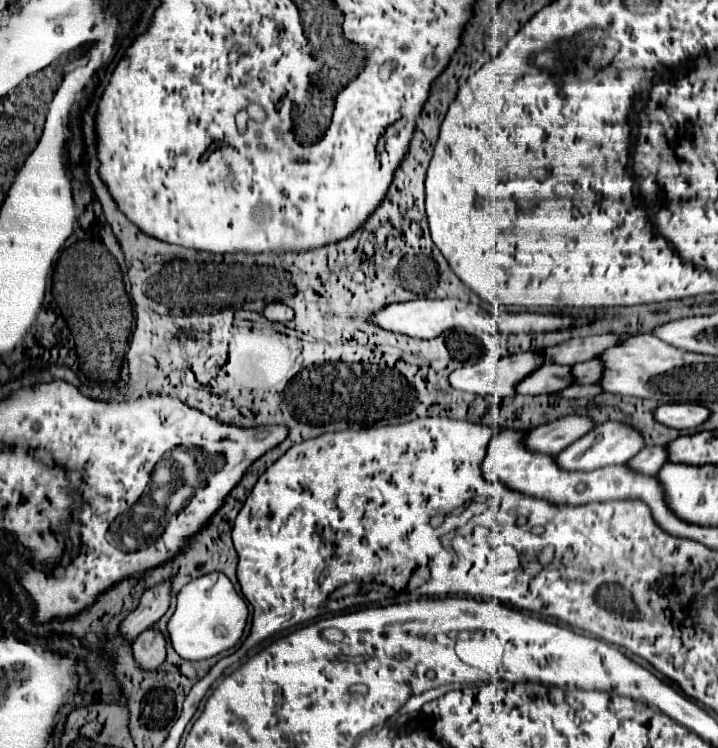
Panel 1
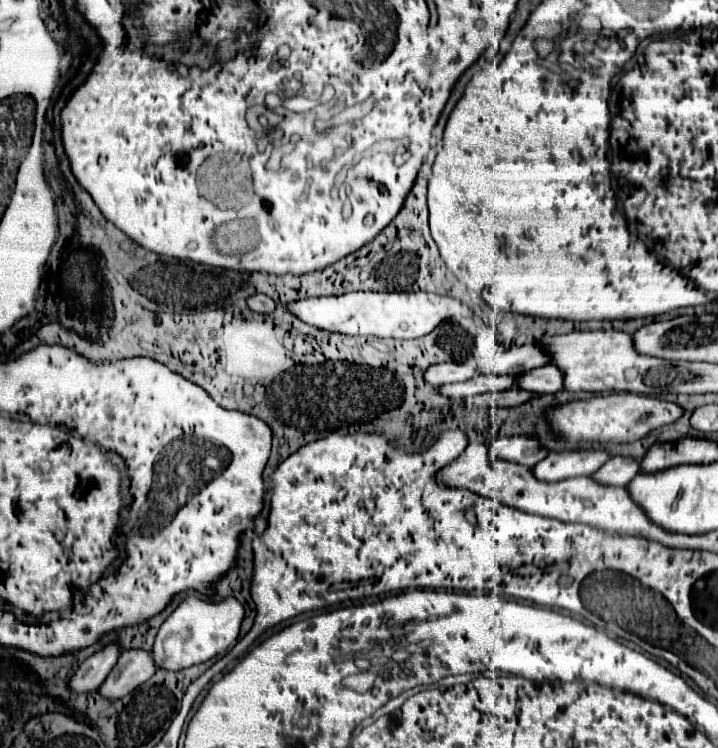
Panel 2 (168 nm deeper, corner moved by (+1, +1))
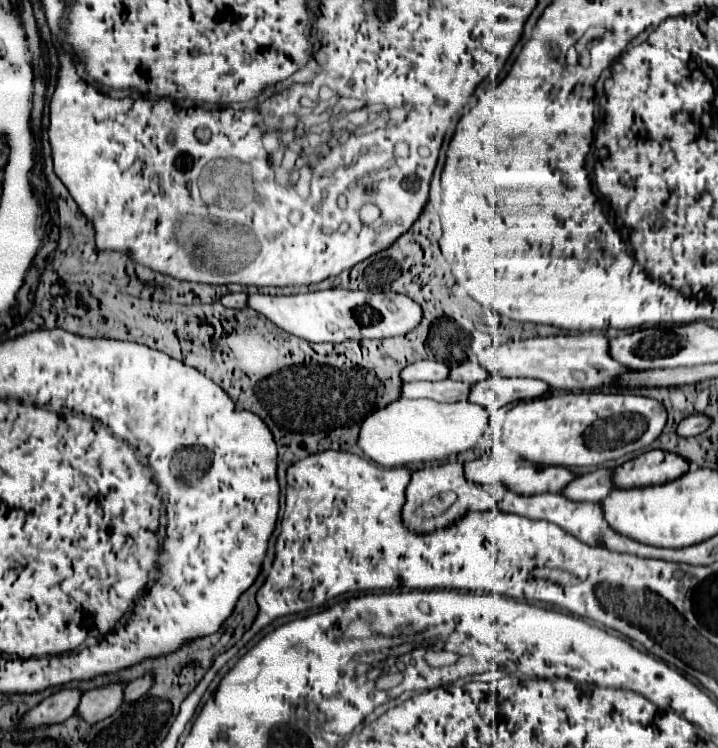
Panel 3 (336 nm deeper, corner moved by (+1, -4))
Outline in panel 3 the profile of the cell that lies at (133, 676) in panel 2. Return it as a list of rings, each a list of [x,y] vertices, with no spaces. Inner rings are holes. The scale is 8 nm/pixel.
[[[120,684],[88,690],[80,698],[76,714],[88,724],[96,724],[118,710],[118,706],[122,704],[122,696],[124,696],[124,686]]]

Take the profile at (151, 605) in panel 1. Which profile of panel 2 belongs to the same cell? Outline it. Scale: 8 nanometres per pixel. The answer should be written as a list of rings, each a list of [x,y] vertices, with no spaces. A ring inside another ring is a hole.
[[[110,643],[104,649],[100,649],[94,655],[90,655],[78,667],[74,677],[70,679],[70,687],[74,691],[78,691],[78,693],[98,689],[104,683],[104,679],[108,677],[110,669],[116,665],[120,653],[122,653],[122,647],[118,643]]]

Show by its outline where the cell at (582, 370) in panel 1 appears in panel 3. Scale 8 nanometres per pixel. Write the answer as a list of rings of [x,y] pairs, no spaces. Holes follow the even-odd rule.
[[[488,376],[486,380],[480,380],[474,386],[470,386],[466,400],[480,404],[488,410],[498,410],[518,400],[538,398],[546,392],[548,392],[548,384],[542,380]]]

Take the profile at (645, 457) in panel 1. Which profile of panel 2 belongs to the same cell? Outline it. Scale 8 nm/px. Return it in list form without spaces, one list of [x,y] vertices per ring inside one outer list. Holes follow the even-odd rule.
[[[612,457],[594,473],[598,483],[606,485],[628,485],[640,473],[640,463],[632,457]]]

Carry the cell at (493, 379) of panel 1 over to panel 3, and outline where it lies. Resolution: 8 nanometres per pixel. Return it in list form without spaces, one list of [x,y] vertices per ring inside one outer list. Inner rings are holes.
[[[420,360],[420,362],[414,362],[414,364],[406,366],[400,372],[400,378],[402,378],[402,382],[414,382],[414,380],[430,380],[430,382],[434,382],[434,380],[448,378],[448,368],[442,362]]]

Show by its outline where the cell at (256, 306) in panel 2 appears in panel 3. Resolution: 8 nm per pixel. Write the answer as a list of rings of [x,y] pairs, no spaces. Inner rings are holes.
[[[246,292],[240,294],[226,294],[224,298],[220,298],[220,304],[228,306],[228,308],[246,308]]]

